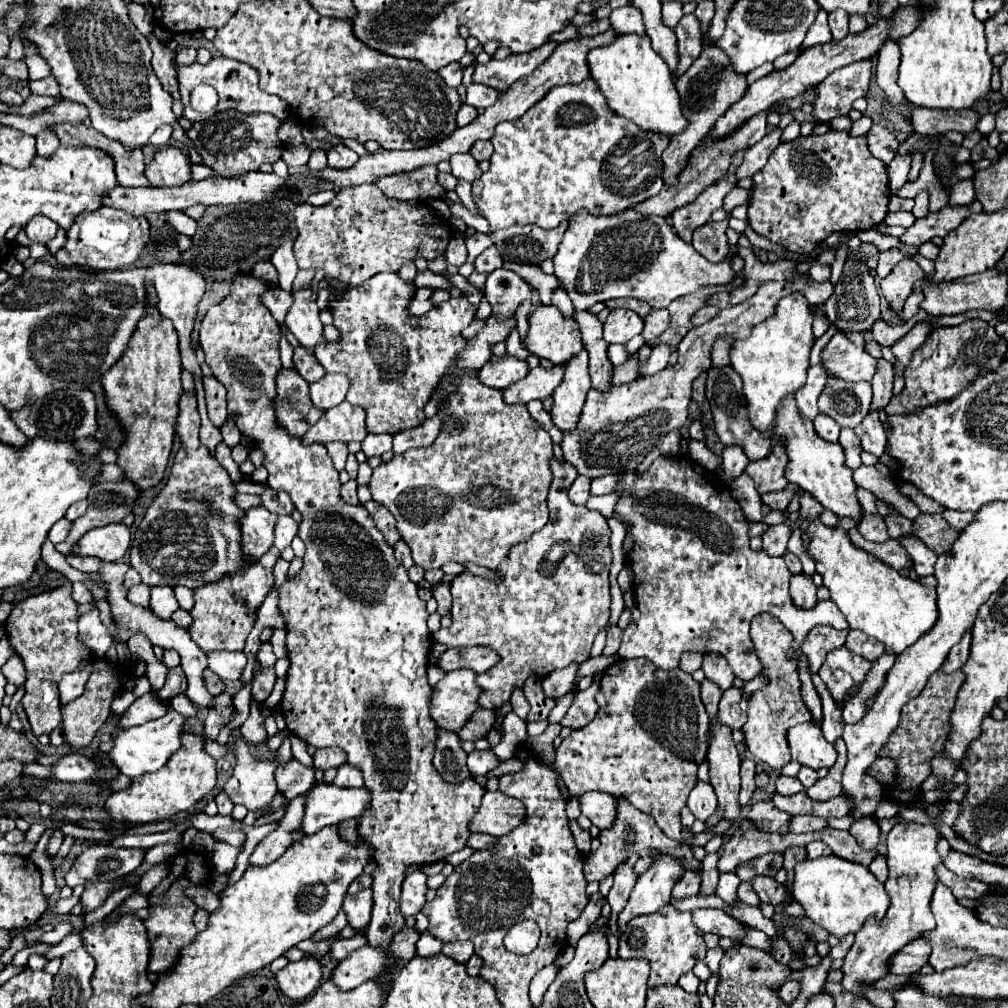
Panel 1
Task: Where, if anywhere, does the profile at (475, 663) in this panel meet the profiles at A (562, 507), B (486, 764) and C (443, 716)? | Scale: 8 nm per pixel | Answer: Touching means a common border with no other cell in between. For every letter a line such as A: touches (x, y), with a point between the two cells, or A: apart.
A: touches (481, 645)
B: apart
C: touches (463, 668)

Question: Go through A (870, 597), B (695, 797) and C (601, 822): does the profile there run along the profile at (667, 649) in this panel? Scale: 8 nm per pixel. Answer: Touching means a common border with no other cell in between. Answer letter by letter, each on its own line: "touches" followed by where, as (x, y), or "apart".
A: touches (841, 612)
B: apart
C: apart

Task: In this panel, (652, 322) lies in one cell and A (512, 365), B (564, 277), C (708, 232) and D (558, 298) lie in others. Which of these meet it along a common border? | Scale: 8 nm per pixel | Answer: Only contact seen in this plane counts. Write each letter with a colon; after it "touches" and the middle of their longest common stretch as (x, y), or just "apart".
A: apart
B: touches (659, 307)
C: apart
D: apart

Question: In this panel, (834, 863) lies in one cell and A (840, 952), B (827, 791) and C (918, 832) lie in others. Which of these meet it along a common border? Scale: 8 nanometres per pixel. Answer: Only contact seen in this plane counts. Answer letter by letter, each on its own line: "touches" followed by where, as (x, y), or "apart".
A: touches (847, 934)
B: apart
C: touches (885, 913)

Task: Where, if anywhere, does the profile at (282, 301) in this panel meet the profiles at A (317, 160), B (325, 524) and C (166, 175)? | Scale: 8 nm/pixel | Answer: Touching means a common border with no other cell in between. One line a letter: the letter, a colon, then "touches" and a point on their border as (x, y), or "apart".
A: apart
B: touches (267, 306)
C: apart

